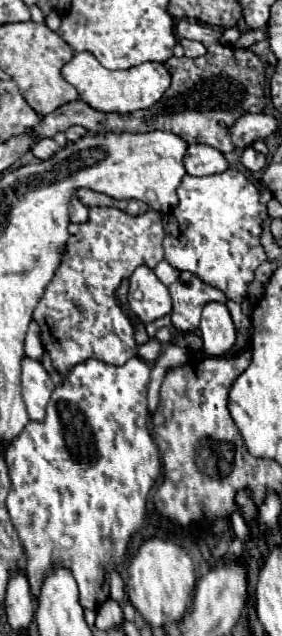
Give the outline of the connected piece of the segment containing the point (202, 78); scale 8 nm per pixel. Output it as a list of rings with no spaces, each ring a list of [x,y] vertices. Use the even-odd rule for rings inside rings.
[[[186,19],[176,23],[178,37],[200,41],[208,53],[200,59],[188,59],[188,57],[172,57],[164,63],[168,73],[172,75],[172,85],[162,95],[160,101],[156,101],[148,109],[140,109],[134,113],[102,113],[86,105],[84,101],[76,99],[70,103],[60,105],[54,113],[42,117],[42,123],[36,127],[34,133],[42,137],[54,137],[58,131],[66,131],[72,125],[82,125],[90,133],[102,135],[102,133],[148,133],[148,131],[170,131],[178,137],[182,137],[186,143],[190,141],[202,141],[222,153],[234,151],[230,145],[230,125],[242,115],[242,113],[262,113],[266,105],[266,75],[264,75],[264,63],[258,55],[254,55],[250,49],[236,49],[230,45],[222,45],[220,33],[202,23],[190,23]]]

